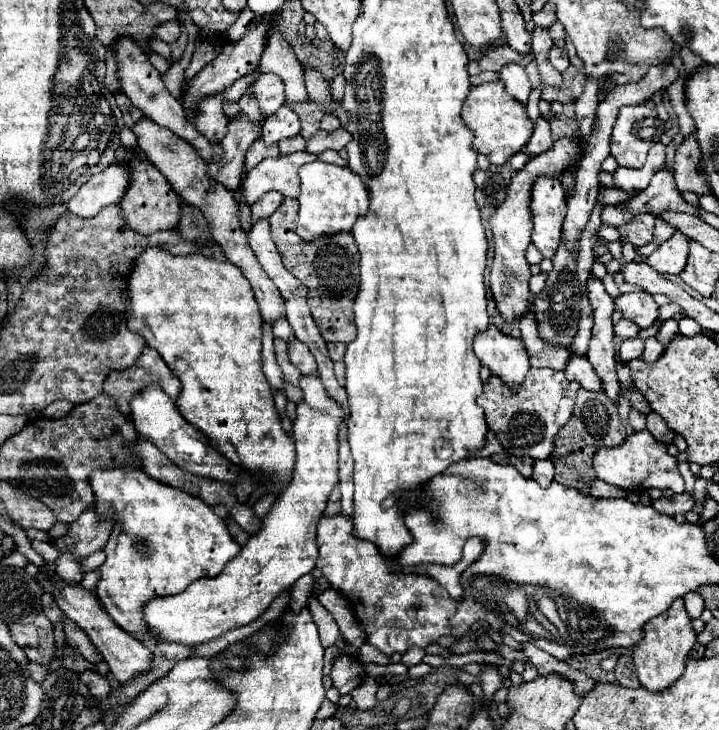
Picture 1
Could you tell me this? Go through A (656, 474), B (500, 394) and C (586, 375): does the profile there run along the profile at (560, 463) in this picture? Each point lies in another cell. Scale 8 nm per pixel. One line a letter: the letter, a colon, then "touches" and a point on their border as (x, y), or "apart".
A: touches (601, 448)
B: touches (564, 423)
C: touches (590, 390)

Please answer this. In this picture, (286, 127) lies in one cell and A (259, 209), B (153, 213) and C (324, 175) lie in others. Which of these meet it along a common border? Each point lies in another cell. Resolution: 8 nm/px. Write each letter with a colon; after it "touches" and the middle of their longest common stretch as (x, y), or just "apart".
A: apart
B: apart
C: apart

